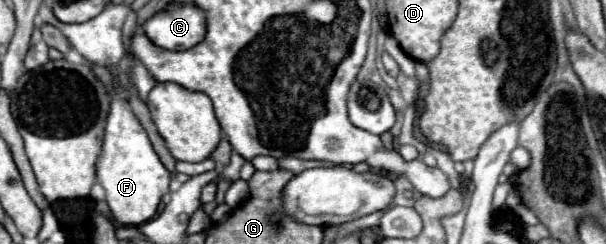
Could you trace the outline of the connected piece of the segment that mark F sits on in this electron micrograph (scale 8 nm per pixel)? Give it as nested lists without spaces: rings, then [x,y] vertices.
[[[110,65],[108,71],[112,77],[112,91],[110,91],[112,101],[110,101],[110,113],[108,113],[108,121],[106,121],[102,153],[96,163],[96,177],[98,177],[98,183],[106,191],[106,203],[110,207],[114,219],[120,225],[138,227],[156,215],[160,199],[168,191],[168,185],[172,181],[172,175],[160,163],[144,127],[132,113],[132,109],[128,105],[126,89],[120,83],[116,65]]]

